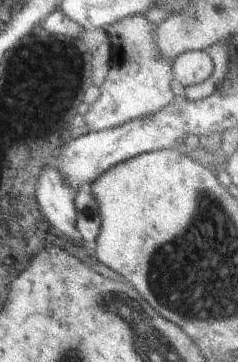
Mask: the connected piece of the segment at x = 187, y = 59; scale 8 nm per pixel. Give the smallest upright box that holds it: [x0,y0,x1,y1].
[172,50,214,87]

